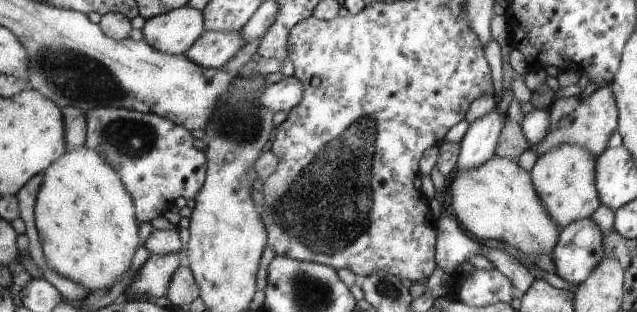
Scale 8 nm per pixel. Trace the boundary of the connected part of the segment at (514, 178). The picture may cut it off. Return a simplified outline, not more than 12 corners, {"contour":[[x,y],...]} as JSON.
{"contour":[[495,154],[446,183],[458,223],[532,260],[555,248],[531,174]]}

